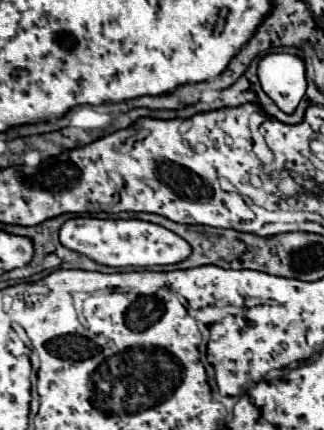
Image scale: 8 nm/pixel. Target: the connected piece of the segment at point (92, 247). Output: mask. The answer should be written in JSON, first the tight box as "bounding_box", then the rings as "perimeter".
{"bounding_box":[60,218,192,268],"perimeter":[[[70,218],[60,228],[60,242],[90,260],[124,268],[124,266],[166,266],[186,260],[192,250],[190,244],[178,234],[142,220],[98,220],[98,218]]]}

